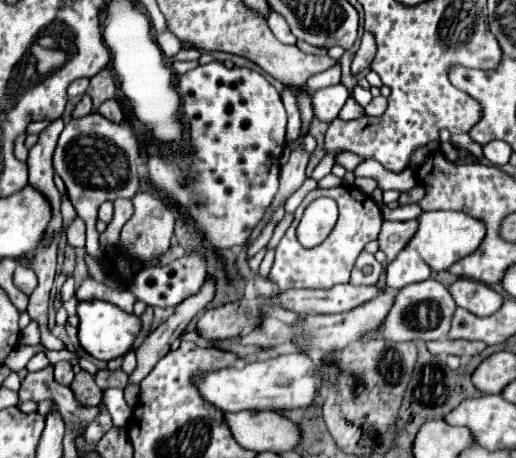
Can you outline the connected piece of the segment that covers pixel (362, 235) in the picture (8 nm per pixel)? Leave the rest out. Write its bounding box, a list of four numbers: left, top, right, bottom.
[270,186,382,288]

